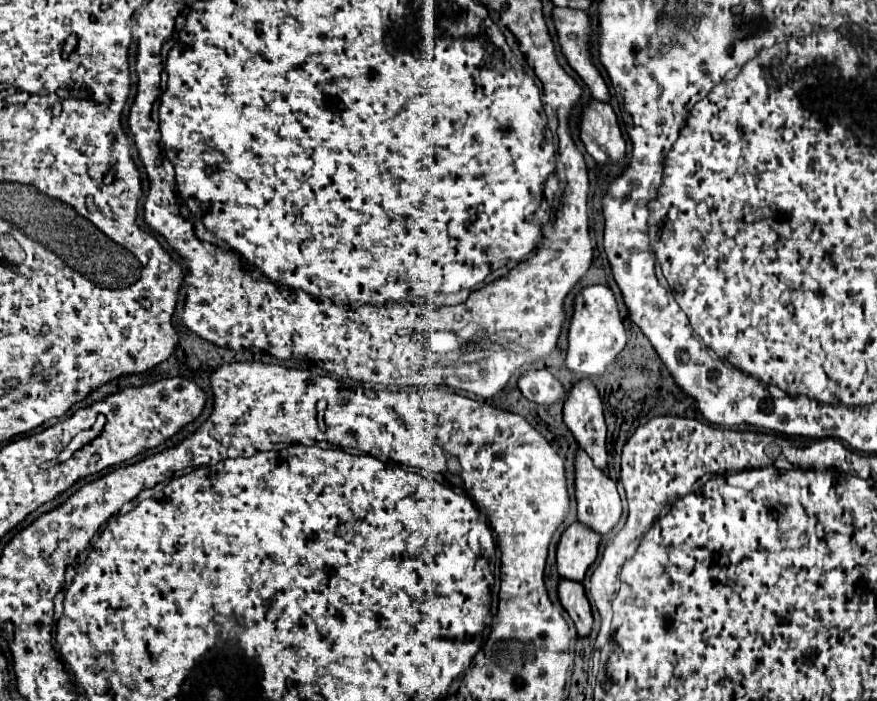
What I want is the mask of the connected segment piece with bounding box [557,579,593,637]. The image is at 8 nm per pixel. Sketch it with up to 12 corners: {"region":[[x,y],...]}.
{"region":[[561,579],[561,605],[577,633],[591,631],[593,615],[583,585]]}

